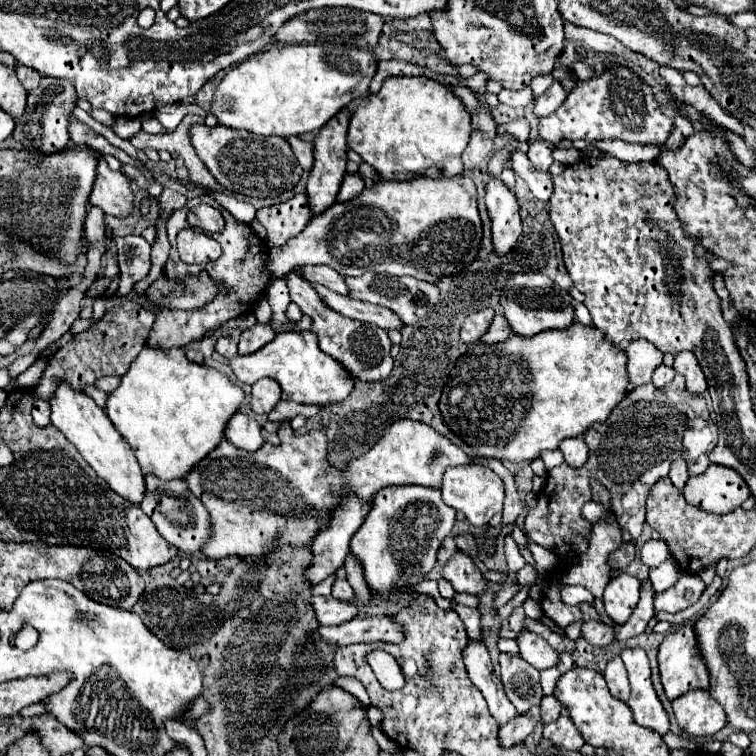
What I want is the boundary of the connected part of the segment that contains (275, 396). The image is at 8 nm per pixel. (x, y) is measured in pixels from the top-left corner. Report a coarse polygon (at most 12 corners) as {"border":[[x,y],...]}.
{"border":[[272,379],[252,385],[248,407],[264,415],[280,401],[280,387]]}

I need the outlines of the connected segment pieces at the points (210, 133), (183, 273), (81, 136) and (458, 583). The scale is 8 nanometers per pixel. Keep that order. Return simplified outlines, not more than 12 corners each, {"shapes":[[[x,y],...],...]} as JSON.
{"shapes":[[[194,125],[204,165],[228,191],[278,197],[302,177],[290,143]],[[172,247],[164,273],[168,279],[198,275],[198,265],[188,265]],[[68,119],[70,141],[88,145],[100,155],[114,155],[122,165],[140,167],[106,137],[78,121]],[[454,553],[442,577],[454,591],[482,595],[488,579],[466,553]]]}

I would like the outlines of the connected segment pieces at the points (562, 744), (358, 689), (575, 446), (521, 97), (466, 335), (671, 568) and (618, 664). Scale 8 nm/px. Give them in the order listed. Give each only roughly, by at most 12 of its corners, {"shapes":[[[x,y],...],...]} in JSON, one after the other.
{"shapes":[[[566,711],[544,725],[544,739],[562,751],[578,751],[584,741]],[[340,677],[336,685],[370,703],[364,685],[354,677]],[[582,437],[566,439],[558,449],[570,467],[582,467],[588,447]],[[530,87],[502,89],[498,99],[510,107],[526,107],[532,101]],[[492,307],[470,313],[460,337],[466,345],[478,343],[494,317]],[[672,557],[650,569],[652,589],[664,591],[682,573]],[[618,655],[608,663],[604,679],[610,693],[626,703],[630,697],[626,667]]]}

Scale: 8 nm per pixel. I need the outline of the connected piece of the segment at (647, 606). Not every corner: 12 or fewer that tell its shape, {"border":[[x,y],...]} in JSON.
{"border":[[650,581],[642,585],[640,601],[630,621],[614,627],[618,641],[644,633],[654,615]]}

